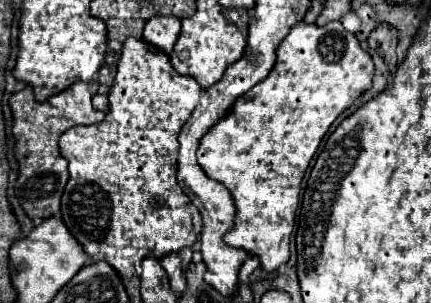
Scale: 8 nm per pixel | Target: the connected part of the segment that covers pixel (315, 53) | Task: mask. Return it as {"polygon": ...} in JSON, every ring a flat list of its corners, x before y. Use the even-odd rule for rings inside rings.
{"polygon":[[297,22,277,48,277,62,271,74,251,88,243,100,237,98,233,108,219,118,201,138,197,160,213,180,225,184,237,204,235,228,225,236,225,242,243,248,261,258,261,268,271,272,289,260,289,238,295,224,301,182,323,136,335,118,347,110,369,86,373,78,371,54,361,46,357,36,343,28,341,22,325,26]]}

